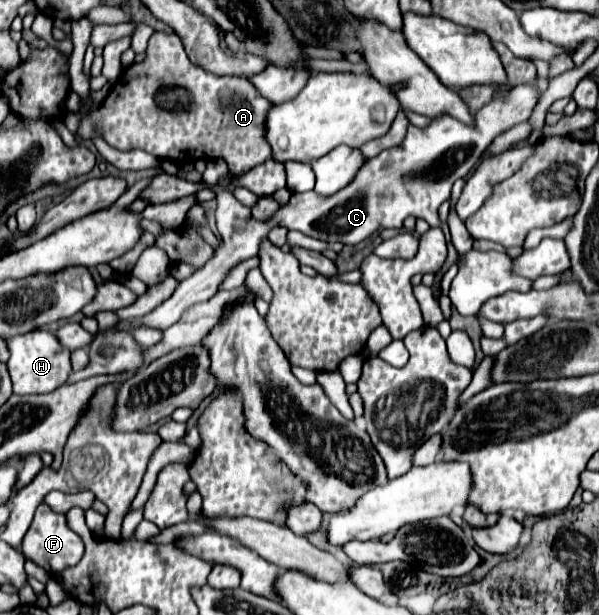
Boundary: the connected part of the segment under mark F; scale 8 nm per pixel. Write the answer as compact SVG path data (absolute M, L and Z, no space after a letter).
M41 503L37 507L33 523L31 523L31 527L29 527L29 531L23 539L23 545L21 545L23 555L33 559L45 571L61 571L69 565L77 565L79 559L83 557L83 549L85 549L83 541L75 531L69 529L67 517L59 515L59 513L53 513L45 503Z

